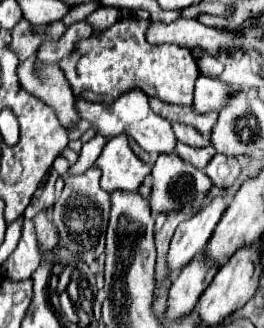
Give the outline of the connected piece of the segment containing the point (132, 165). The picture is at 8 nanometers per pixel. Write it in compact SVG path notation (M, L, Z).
M124 134L110 138L94 162L102 170L102 188L112 190L138 190L142 180L150 174L150 166L144 164L130 148Z

